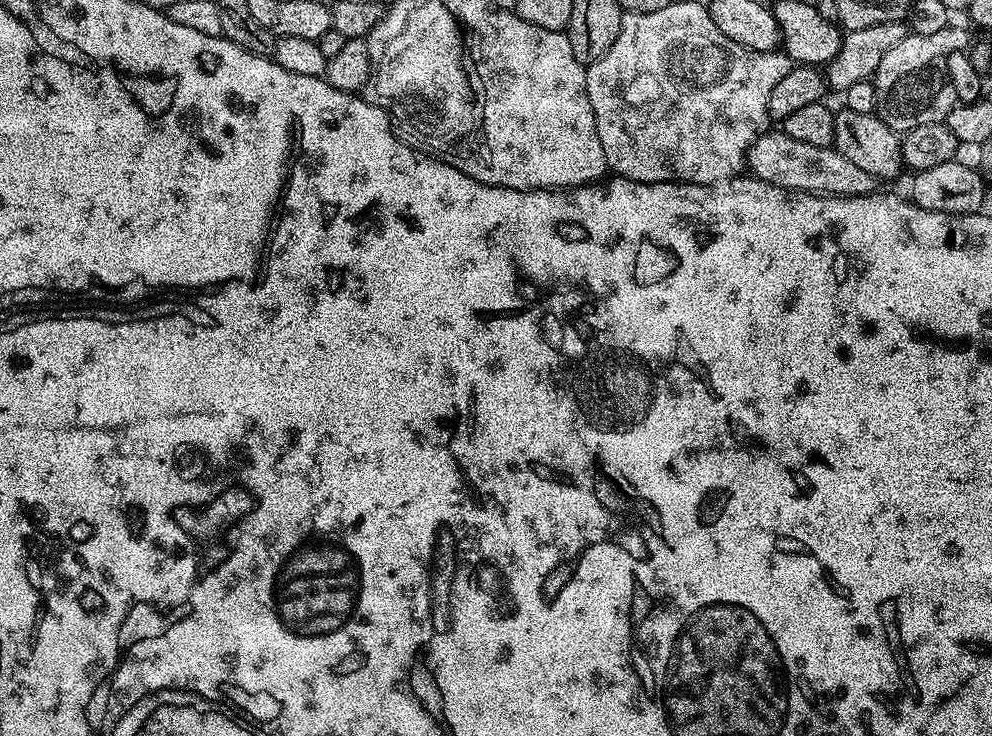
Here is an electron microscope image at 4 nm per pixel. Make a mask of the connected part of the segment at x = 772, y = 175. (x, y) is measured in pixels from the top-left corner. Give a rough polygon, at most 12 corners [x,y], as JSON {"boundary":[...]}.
{"boundary":[[766,131],[748,150],[755,179],[823,197],[865,196],[876,177],[836,147]]}

